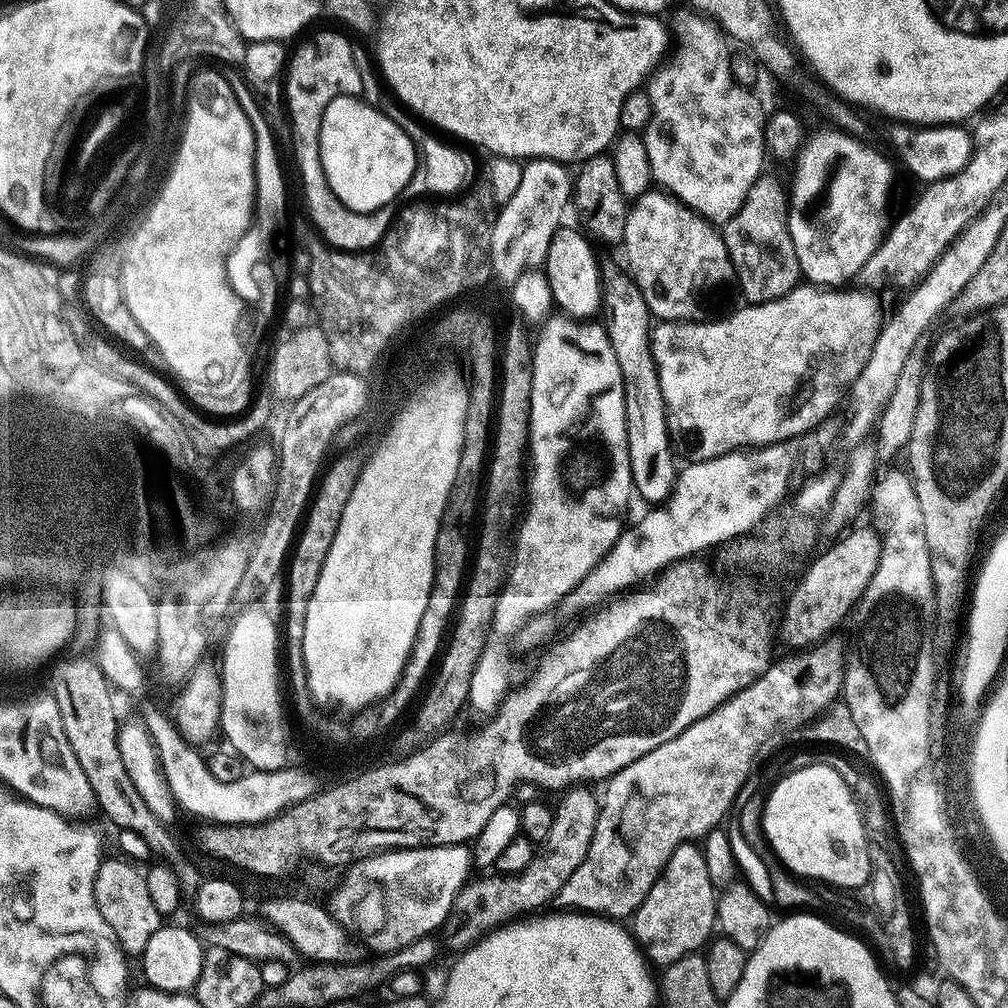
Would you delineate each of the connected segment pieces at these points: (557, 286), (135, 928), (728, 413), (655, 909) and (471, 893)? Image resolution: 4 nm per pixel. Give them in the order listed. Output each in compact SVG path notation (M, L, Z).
M562 226L557 230L554 238L550 238L542 269L548 275L555 307L561 313L575 318L592 318L601 311L602 264L596 261L591 242L578 229Z
M101 859L98 874L94 878L94 902L106 918L106 926L114 930L114 938L120 944L120 949L129 958L143 957L146 942L162 927L162 918L150 898L150 890L146 890L144 872L135 863L127 859Z
M807 282L790 289L787 294L777 300L771 300L765 304L748 304L741 306L722 320L712 320L708 324L689 324L678 320L666 320L657 323L652 329L652 357L658 370L658 378L662 386L662 398L668 407L668 426L674 433L675 439L688 447L689 457L693 461L718 458L727 451L738 451L742 448L755 449L755 440L772 440L774 443L782 443L786 439L803 437L810 430L810 422L806 420L806 408L814 408L812 416L822 414L822 406L828 406L831 412L837 409L834 406L834 398L838 398L838 390L847 393L852 387L850 376L858 374L852 366L858 366L855 358L844 355L855 353L864 345L864 328L868 330L868 349L874 350L874 344L880 334L882 325L886 320L886 312L880 309L880 300L875 296L875 291L862 290L866 292L844 292L848 290L833 290L828 286L817 286Z
M684 843L671 854L659 878L645 900L638 906L630 920L630 931L645 957L653 965L667 966L678 962L678 958L688 956L692 952L700 952L709 943L713 935L712 927L717 927L718 890L710 882L710 874L706 871L706 858L703 847L695 843Z
M573 786L561 795L564 797L557 804L554 804L552 825L548 835L552 849L549 852L537 851L530 866L526 866L526 870L513 876L491 874L492 876L484 876L481 880L472 878L460 889L454 898L448 917L445 918L438 932L442 944L444 939L445 946L452 951L452 954L466 951L488 933L496 931L497 928L517 918L539 913L555 901L562 886L570 878L570 874L582 865L587 850L590 849L596 824L598 800L596 796L592 797L588 790L584 786Z

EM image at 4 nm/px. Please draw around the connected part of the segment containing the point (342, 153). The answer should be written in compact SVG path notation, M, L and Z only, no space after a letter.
M339 96L326 106L322 114L320 157L330 187L334 187L355 212L389 207L392 199L403 193L410 178L418 171L418 148L411 137L388 117L387 111L371 108L360 96Z

